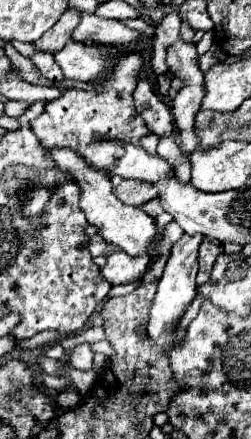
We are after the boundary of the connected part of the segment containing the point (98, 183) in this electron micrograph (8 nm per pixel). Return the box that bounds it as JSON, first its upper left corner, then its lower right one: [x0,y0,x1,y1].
[52,148,158,254]

